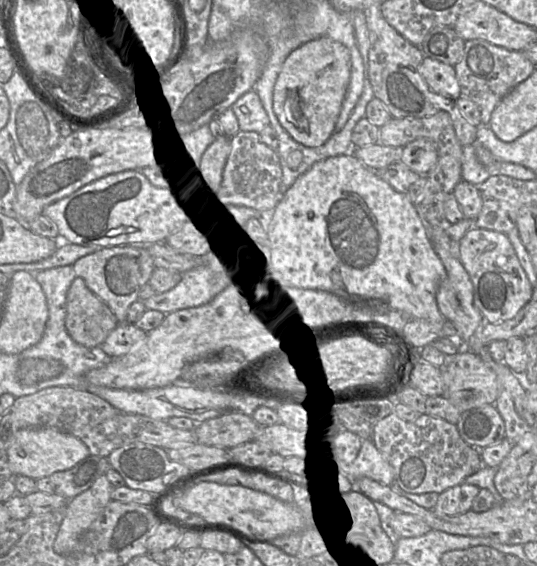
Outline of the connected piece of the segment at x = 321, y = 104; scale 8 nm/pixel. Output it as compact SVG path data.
M329 37L311 40L293 50L283 63L273 91L273 111L299 144L320 147L334 133L351 75L349 50Z

